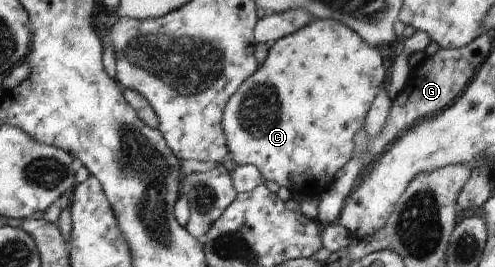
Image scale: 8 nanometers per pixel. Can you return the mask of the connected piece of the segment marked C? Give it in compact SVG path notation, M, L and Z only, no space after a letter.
M313 20L310 25L275 41L275 44L269 49L269 55L267 55L263 65L259 65L259 69L229 99L229 103L227 103L225 111L223 111L221 123L225 133L227 148L229 149L228 157L233 161L233 165L236 166L253 165L265 180L273 181L278 186L288 188L293 193L297 193L302 197L323 194L325 189L335 179L339 169L342 169L343 165L346 165L352 159L351 155L353 155L353 147L355 147L355 143L353 143L355 133L363 127L368 112L372 107L373 99L381 91L381 85L384 85L386 77L387 70L385 70L385 65L383 65L383 59L379 51L375 47L367 45L355 31L352 31L347 25L336 20Z

